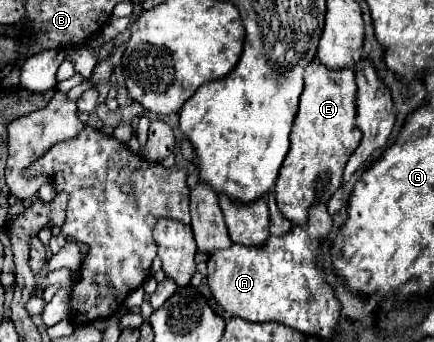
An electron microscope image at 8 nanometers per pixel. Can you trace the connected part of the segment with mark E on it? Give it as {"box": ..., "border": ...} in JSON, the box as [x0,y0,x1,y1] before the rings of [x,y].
{"box":[275,59,361,225],"border":[[[319,59],[305,69],[305,89],[301,93],[297,119],[293,121],[291,149],[275,183],[277,207],[293,225],[303,225],[309,207],[313,203],[327,203],[341,187],[345,163],[361,141],[361,131],[355,125],[355,95],[353,69],[331,71],[323,67]]]}

